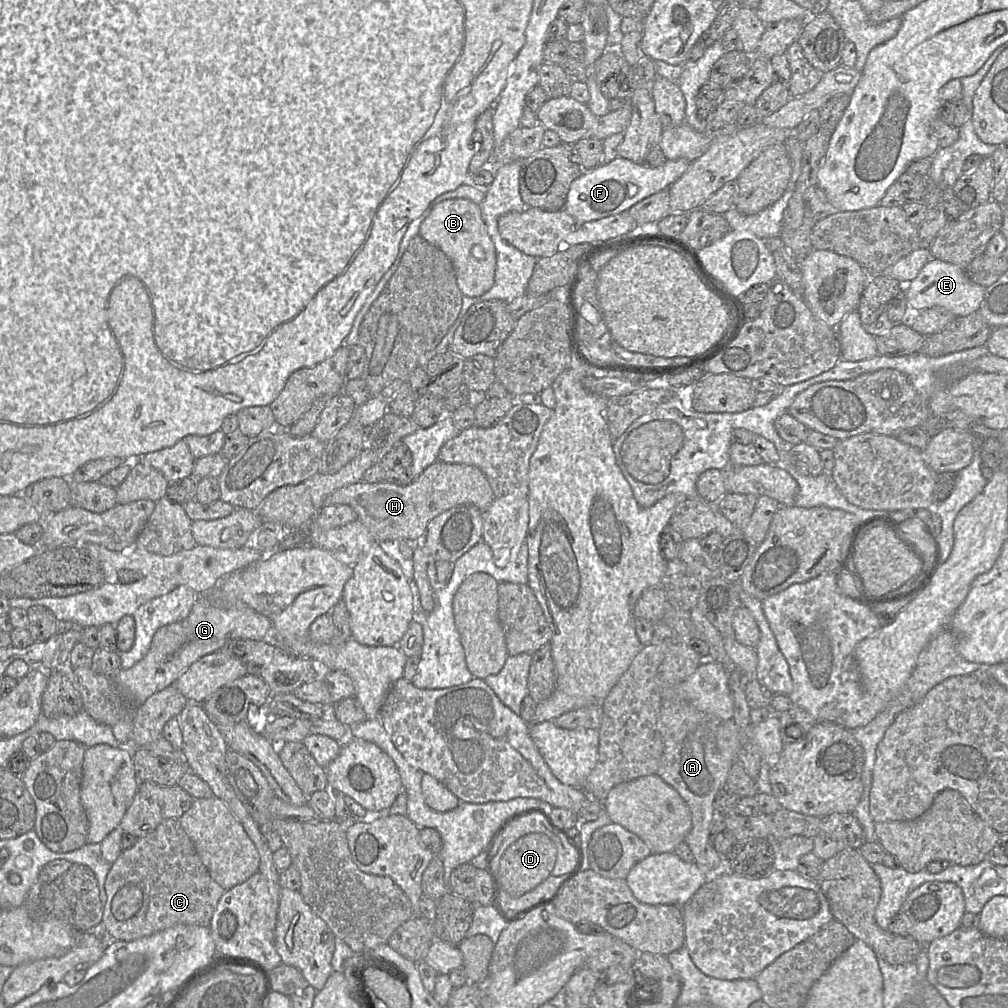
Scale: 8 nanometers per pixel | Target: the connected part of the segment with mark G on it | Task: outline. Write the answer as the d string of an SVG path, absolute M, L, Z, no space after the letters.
M201 593L185 619L159 628L145 657L129 669L120 669L112 679L120 694L137 708L154 693L173 685L201 657L225 648L232 641L263 640L271 629L271 620L246 604L218 608L208 602L207 593Z

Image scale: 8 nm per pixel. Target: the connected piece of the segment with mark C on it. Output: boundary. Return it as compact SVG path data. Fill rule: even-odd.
M164 819L153 831L139 837L135 845L122 850L111 865L105 881L107 900L104 905L101 933L110 940L134 941L177 925L209 927L218 902L226 892L209 875L194 844L179 819Z

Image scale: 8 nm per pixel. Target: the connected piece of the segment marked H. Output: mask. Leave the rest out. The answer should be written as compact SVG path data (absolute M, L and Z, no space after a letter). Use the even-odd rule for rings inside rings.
M436 461L407 486L398 486L387 481L360 481L336 490L324 500L324 506L349 505L375 541L384 543L393 551L394 547L390 545L400 540L421 541L428 523L451 508L472 504L485 512L494 499L490 483L479 468L467 464Z

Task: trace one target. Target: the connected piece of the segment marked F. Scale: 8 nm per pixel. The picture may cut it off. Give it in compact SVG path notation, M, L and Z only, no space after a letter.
M618 156L606 165L598 165L593 169L584 170L584 173L571 183L564 209L575 219L584 222L628 211L641 200L668 188L683 175L690 163L688 160L680 158L677 160L667 160L663 165L653 168Z

